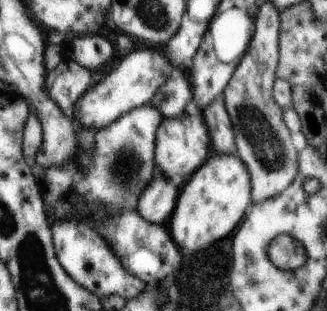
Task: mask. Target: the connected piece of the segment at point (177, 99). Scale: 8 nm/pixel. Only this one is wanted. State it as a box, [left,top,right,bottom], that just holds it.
[150,72,193,119]

